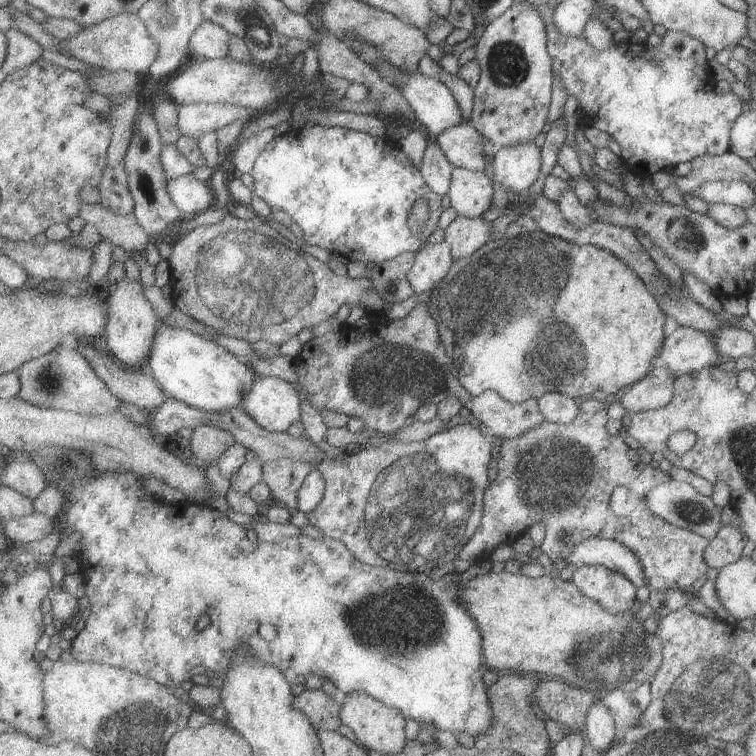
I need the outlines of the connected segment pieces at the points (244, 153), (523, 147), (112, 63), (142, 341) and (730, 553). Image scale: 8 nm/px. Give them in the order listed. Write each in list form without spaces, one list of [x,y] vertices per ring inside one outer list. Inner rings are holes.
[[[272,127],[260,134],[254,134],[248,140],[242,142],[235,153],[234,166],[237,174],[253,174],[257,160],[264,154],[264,150],[270,142],[278,136],[278,130]]]
[[[534,141],[518,142],[518,144],[512,144],[512,146],[500,147],[500,150],[494,155],[492,166],[493,170],[490,178],[492,179],[493,187],[498,184],[504,190],[520,193],[538,181],[538,174],[541,174],[542,168],[541,150]]]
[[[121,14],[93,27],[85,27],[78,36],[62,40],[62,46],[56,46],[55,50],[93,67],[118,72],[141,72],[144,75],[148,75],[154,62],[160,58],[160,44],[156,42],[156,38],[152,38],[148,25],[139,14]]]
[[[126,276],[111,285],[103,284],[103,289],[108,293],[107,301],[110,302],[110,324],[106,334],[108,348],[126,366],[148,369],[148,360],[152,355],[152,346],[158,336],[158,322],[161,319],[158,311],[148,298],[148,290],[142,280]]]
[[[730,524],[724,525],[706,546],[703,554],[704,562],[716,570],[736,562],[742,556],[746,541],[746,536],[738,528]]]

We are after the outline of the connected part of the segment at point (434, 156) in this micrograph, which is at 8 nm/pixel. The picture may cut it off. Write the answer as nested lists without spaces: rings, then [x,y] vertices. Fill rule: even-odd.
[[[429,135],[429,146],[421,171],[428,184],[442,196],[449,194],[457,165],[450,160],[446,150],[438,144],[438,140]]]

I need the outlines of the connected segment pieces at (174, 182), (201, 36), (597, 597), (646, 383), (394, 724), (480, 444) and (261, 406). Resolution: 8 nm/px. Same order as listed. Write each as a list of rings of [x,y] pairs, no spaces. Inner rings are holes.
[[[192,173],[172,178],[169,193],[186,217],[197,216],[219,203],[210,182],[202,182]]]
[[[205,20],[191,40],[191,53],[194,59],[223,59],[231,56],[232,32],[214,22]]]
[[[584,565],[576,567],[573,583],[584,596],[599,602],[610,614],[622,614],[632,610],[636,602],[637,586],[624,574],[602,565]]]
[[[660,363],[632,388],[626,389],[621,398],[622,406],[627,412],[649,411],[666,406],[674,394],[675,377],[666,365]]]
[[[352,692],[347,696],[341,697],[342,701],[342,718],[344,724],[351,727],[357,735],[357,740],[367,749],[376,750],[383,755],[400,754],[408,746],[408,734],[406,734],[406,724],[408,718],[399,708],[374,698],[367,692]]]
[[[464,423],[425,441],[386,442],[384,438],[382,446],[368,443],[351,454],[346,452],[336,458],[326,456],[320,464],[327,480],[326,496],[307,517],[324,537],[346,542],[354,554],[370,566],[412,570],[429,562],[441,564],[462,558],[462,551],[476,536],[485,516],[492,462],[490,435],[484,427],[476,428]]]
[[[258,375],[254,388],[246,394],[242,402],[242,410],[247,410],[254,420],[269,430],[270,432],[283,433],[292,428],[292,424],[300,422],[305,418],[305,412],[302,412],[302,397],[294,385],[286,380],[273,377]]]

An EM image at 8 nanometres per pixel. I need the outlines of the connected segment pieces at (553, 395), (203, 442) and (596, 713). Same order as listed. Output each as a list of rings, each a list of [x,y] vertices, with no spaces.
[[[548,392],[542,394],[537,401],[540,403],[545,420],[556,424],[568,424],[578,416],[579,404],[562,392]]]
[[[202,425],[194,429],[191,450],[193,457],[200,463],[217,464],[224,453],[238,442],[236,435],[232,432],[210,425]]]
[[[601,699],[588,708],[585,732],[590,746],[598,753],[606,750],[610,742],[615,740],[614,718]]]

